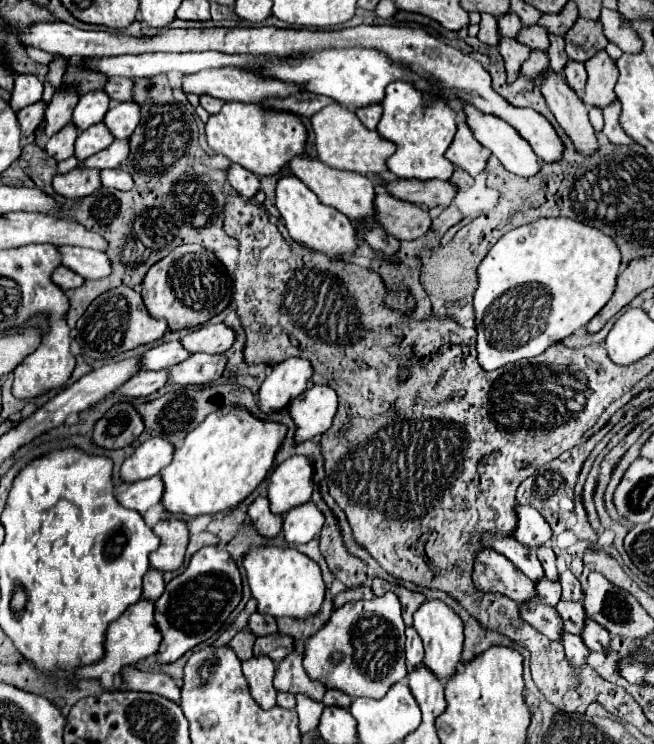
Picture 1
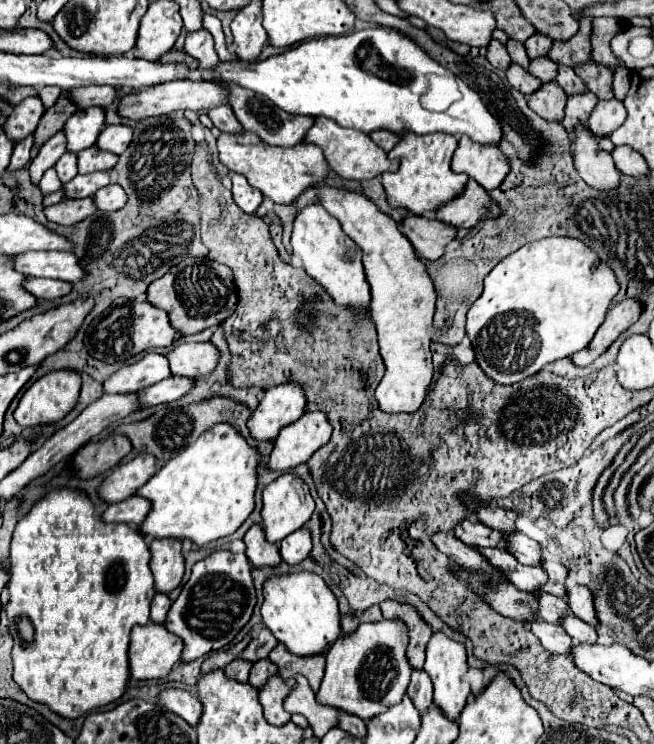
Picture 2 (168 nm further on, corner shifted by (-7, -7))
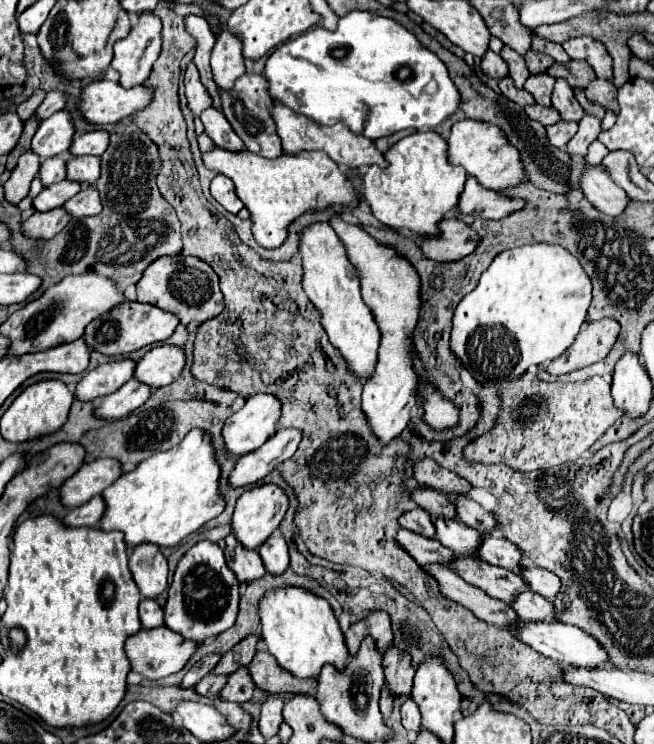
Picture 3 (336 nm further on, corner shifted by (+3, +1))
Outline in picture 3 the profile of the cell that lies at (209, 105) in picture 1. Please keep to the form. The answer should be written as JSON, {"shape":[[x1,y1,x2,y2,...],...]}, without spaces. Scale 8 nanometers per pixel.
{"shape":[[215,107,205,109,201,113,201,121,205,125,205,133,213,139,217,147,225,147,229,151,245,149,245,145,241,143,241,137,233,131,233,127,229,127,229,121,225,119,225,115,219,109]]}

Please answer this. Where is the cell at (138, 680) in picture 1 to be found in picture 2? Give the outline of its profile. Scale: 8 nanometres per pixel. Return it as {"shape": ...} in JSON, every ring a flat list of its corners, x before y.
{"shape":[[167,689,161,693,161,705,165,705,175,715,183,717,191,727,195,727,203,715,203,705,195,695,185,689]]}

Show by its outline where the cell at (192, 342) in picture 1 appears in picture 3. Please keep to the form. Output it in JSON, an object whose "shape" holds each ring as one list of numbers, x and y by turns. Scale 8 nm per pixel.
{"shape":[[161,343,155,345,149,353,145,353,145,357,137,363,135,379,157,389,173,383,185,369,185,365,187,357,183,347]]}

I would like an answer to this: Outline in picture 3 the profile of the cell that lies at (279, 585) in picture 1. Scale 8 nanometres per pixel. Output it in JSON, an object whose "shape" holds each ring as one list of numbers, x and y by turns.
{"shape":[[277,587,277,591,269,591,265,599,261,599,259,607,261,619,261,635,267,643,269,653,277,659,281,667,291,671,297,677,317,677,325,663,333,663,335,667,345,667,349,653,339,629,339,623,333,615,331,605,311,593,305,587]]}

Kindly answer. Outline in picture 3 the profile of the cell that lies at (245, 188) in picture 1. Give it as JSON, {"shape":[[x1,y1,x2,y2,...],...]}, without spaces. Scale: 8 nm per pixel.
{"shape":[[217,175,213,181,211,181,211,195,215,197,215,201,219,205,223,205,229,213,239,213,243,209,243,203,241,199,237,199,237,193,235,193,235,187,233,187,233,181,225,175]]}

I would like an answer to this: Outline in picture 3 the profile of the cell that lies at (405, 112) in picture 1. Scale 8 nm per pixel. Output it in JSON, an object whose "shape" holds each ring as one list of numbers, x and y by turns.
{"shape":[[417,131,403,137,389,147,385,159,389,161,385,169,371,165,363,175,363,195,373,215,393,229,411,229,415,237,437,235,437,223,457,205,459,193,463,191,467,179,465,169,447,163,447,143,435,131]]}

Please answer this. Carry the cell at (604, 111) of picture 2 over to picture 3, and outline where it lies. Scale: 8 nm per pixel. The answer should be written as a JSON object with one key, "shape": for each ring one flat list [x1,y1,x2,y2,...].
{"shape":[[585,113,583,119,579,121,579,131,567,143,567,153,569,155,585,155,587,147,597,139,599,133,601,133,601,119]]}

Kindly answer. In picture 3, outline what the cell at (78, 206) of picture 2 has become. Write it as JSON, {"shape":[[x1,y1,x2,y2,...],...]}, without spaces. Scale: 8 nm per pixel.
{"shape":[[55,207,53,211,45,211,45,213,33,213,25,223,23,229,29,237,35,239,51,239,57,235,57,231,61,231,67,223,69,223,69,213,65,211,65,207]]}

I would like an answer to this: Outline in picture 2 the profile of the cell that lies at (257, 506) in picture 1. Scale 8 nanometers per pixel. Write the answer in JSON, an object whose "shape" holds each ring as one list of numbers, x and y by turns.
{"shape":[[253,525,245,537,243,537,245,545,247,545,247,559,251,561,253,567,261,569,261,567,277,567,281,563,281,555,277,545,271,545,263,539,263,531,259,531,259,525]]}

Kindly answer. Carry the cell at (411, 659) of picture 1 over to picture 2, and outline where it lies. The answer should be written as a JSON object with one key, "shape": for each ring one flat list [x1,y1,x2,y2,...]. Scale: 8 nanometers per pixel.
{"shape":[[413,669,411,683,407,687,407,695,417,707,417,711,423,715,431,705,433,705,433,691,431,691,431,681,427,679,427,673,421,669]]}

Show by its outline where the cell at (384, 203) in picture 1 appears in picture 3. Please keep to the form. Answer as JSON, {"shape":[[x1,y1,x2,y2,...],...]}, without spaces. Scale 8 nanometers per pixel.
{"shape":[[443,219,439,223,439,239,421,239,421,251,435,261,457,261,473,253,477,247,477,233,459,219]]}

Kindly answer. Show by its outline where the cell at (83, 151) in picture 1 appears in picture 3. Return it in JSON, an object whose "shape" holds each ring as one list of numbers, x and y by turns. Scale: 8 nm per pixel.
{"shape":[[67,155,67,179,93,185,99,179,101,157,95,155]]}

